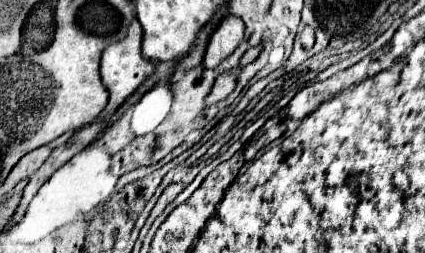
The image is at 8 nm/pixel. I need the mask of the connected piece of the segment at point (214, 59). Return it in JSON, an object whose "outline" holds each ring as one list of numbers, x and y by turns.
{"outline":[[227,16,211,34,209,44,205,48,203,66,205,68,217,68,233,50,241,44,245,32,245,24,241,18]]}

